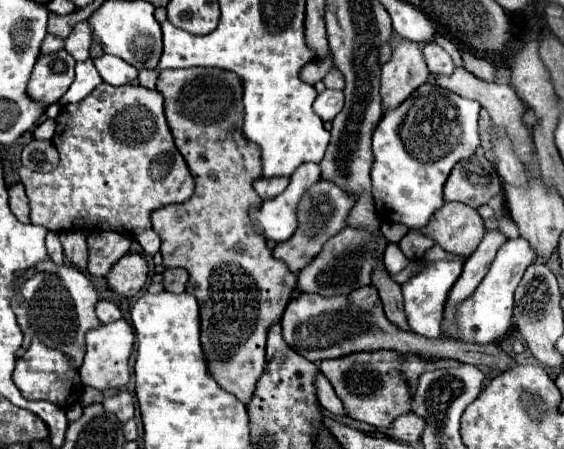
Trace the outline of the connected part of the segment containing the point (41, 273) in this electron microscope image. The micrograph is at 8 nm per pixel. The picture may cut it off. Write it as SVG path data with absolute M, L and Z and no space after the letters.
M51 257L35 265L35 275L19 285L21 303L11 301L11 307L17 315L19 327L23 331L23 349L37 337L51 349L61 351L63 355L81 367L85 355L85 333L101 327L101 321L95 315L95 305L99 303L97 289L93 283L75 267L75 265L55 265Z

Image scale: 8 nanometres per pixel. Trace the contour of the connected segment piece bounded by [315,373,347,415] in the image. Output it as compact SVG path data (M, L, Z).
M323 373L317 375L315 387L317 387L317 397L319 397L319 403L323 405L323 409L327 409L327 411L333 413L333 415L347 415L347 411L345 411L341 399L335 395L333 387L329 385L327 377L323 377Z

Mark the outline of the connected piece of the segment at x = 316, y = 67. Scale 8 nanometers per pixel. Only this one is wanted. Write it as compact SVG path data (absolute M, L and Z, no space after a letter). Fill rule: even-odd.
M327 55L327 57L323 57L323 59L315 59L315 61L311 61L309 65L305 65L305 69L301 71L301 79L307 81L307 83L311 83L311 85L315 85L315 83L321 81L321 79L325 77L325 73L329 73L333 67L335 67L335 63L333 63L333 57L331 57L331 55Z

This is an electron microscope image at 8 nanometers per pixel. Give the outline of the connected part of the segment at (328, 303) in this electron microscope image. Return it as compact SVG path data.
M367 285L361 289L355 289L349 295L337 295L337 297L321 297L321 295L309 295L301 293L297 299L289 301L283 319L283 337L295 349L297 353L305 355L309 361L323 361L323 359L337 359L349 353L357 351L379 351L379 349L391 349L397 353L423 353L429 357L445 357L445 359L457 359L461 363L469 365L485 365L493 367L497 371L509 371L515 365L515 359L501 351L495 343L487 345L471 345L465 341L441 341L441 339L427 339L417 333L405 333L397 331L393 323L383 313L381 299L377 295L375 285Z

